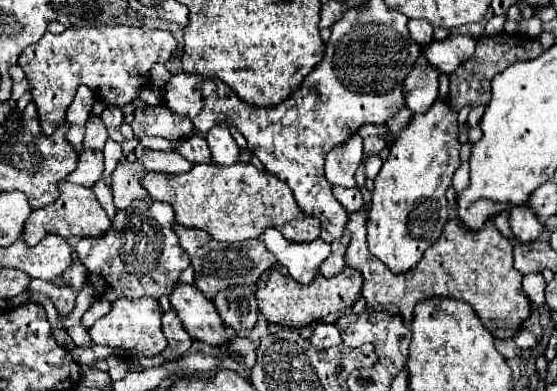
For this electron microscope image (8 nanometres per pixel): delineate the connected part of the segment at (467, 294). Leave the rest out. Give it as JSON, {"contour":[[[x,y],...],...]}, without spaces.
{"contour":[[[368,207],[350,213],[346,231],[352,235],[346,251],[346,265],[358,269],[364,277],[364,299],[367,311],[386,309],[400,313],[404,321],[412,319],[414,305],[428,297],[452,297],[466,301],[474,307],[482,325],[492,333],[516,331],[530,317],[530,301],[522,291],[522,275],[512,265],[512,243],[500,235],[496,225],[488,221],[482,229],[466,229],[458,217],[446,221],[442,237],[426,249],[422,261],[406,273],[390,273],[382,261],[378,261],[366,245],[366,217]]]}

